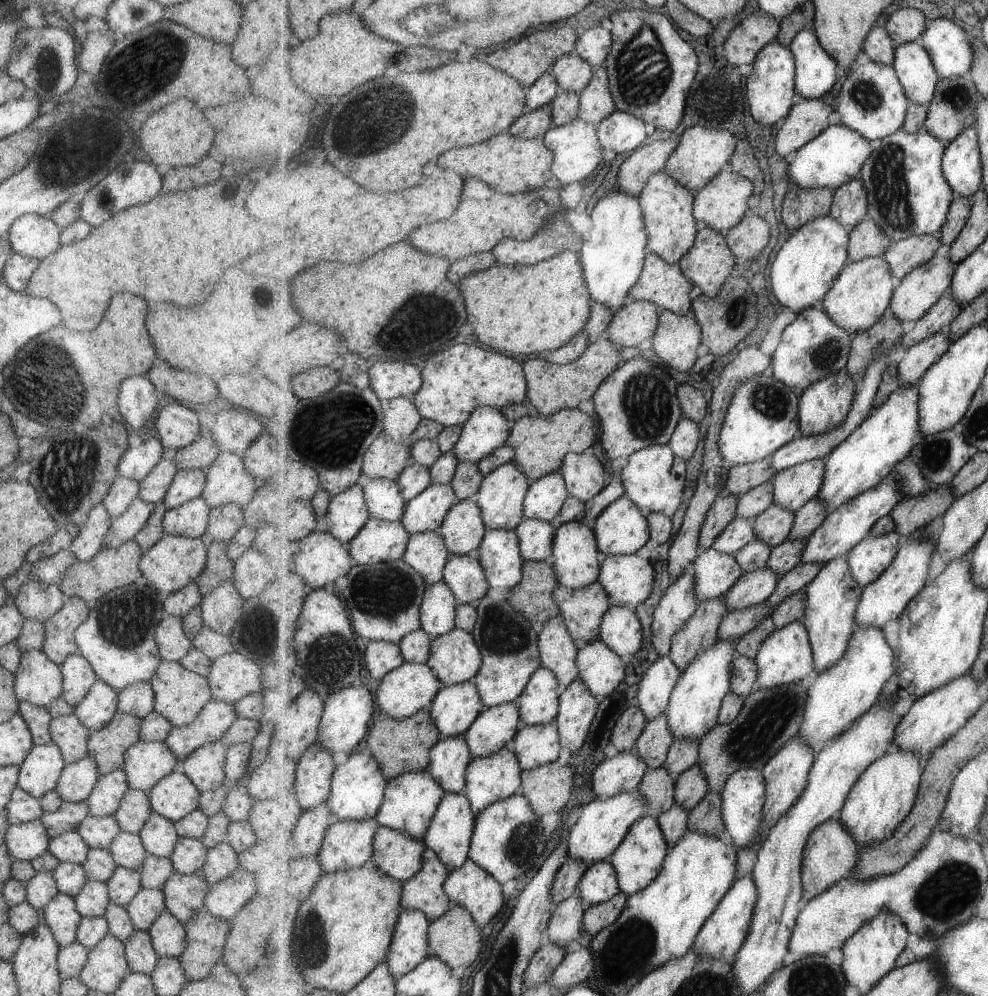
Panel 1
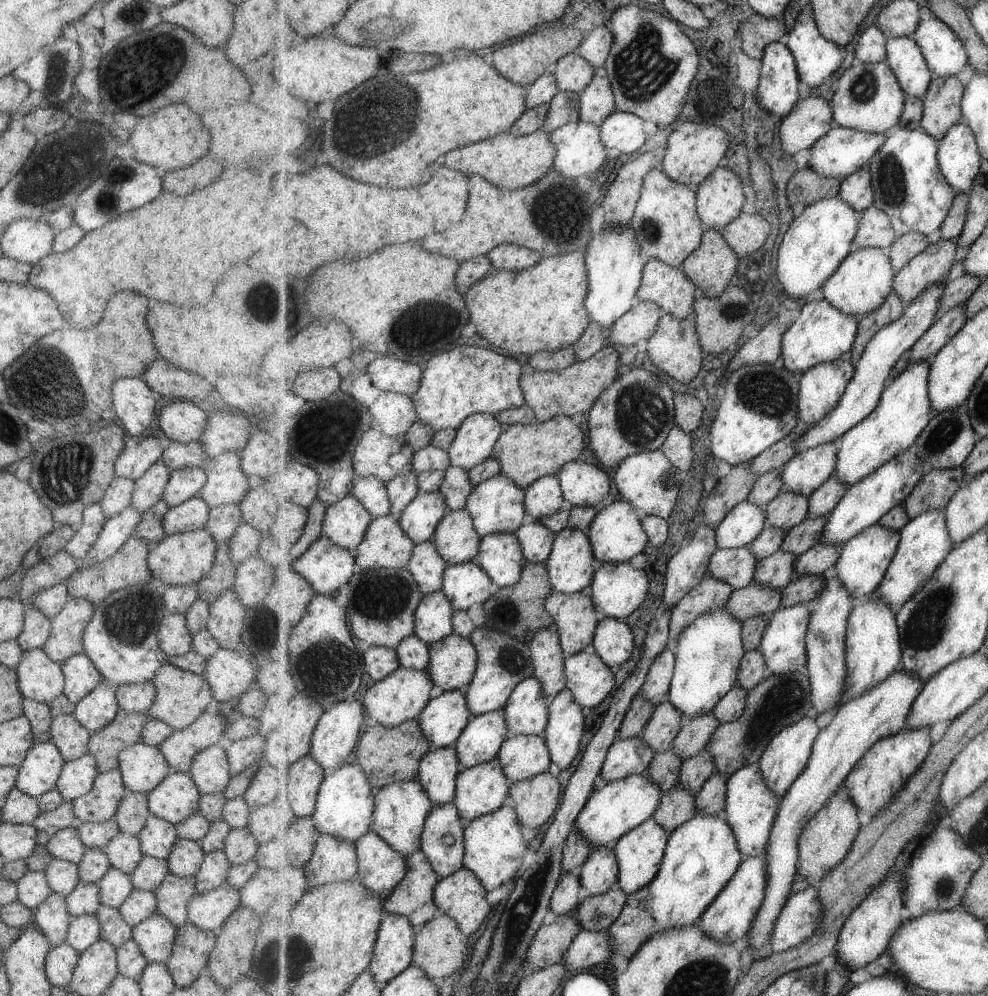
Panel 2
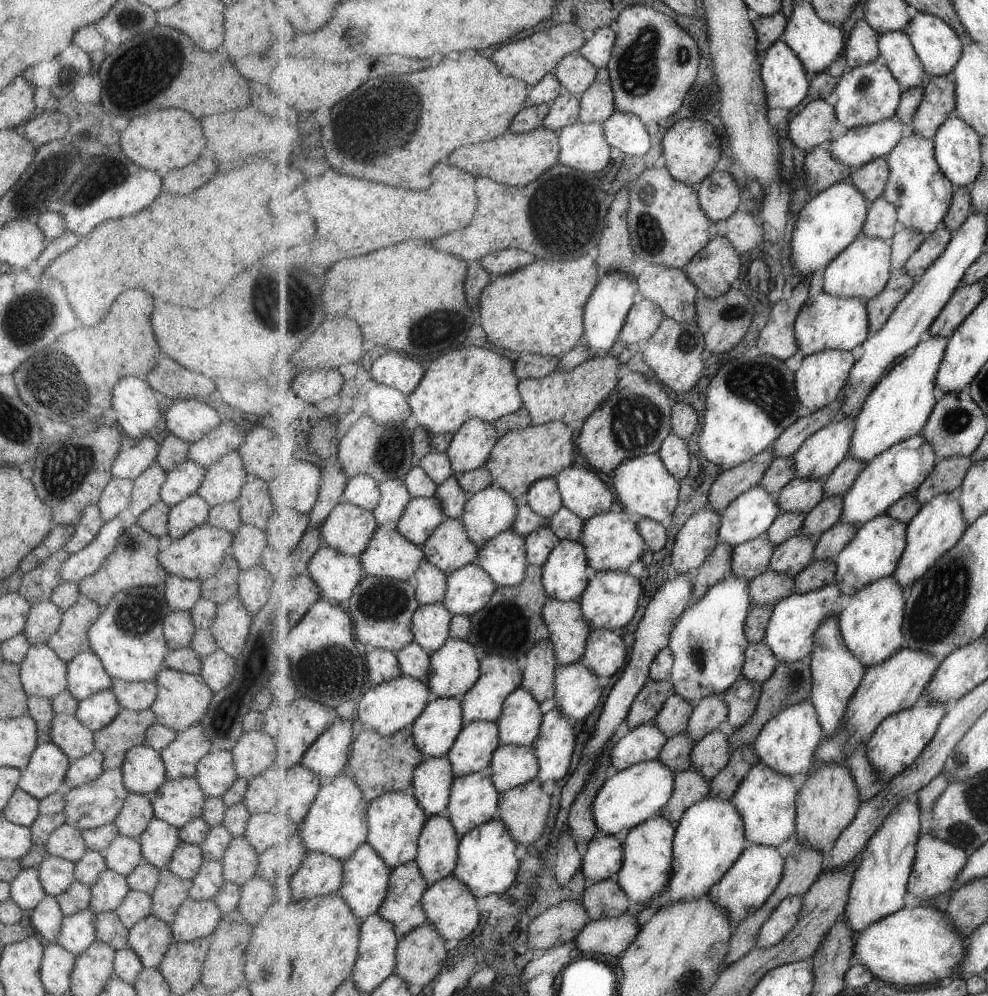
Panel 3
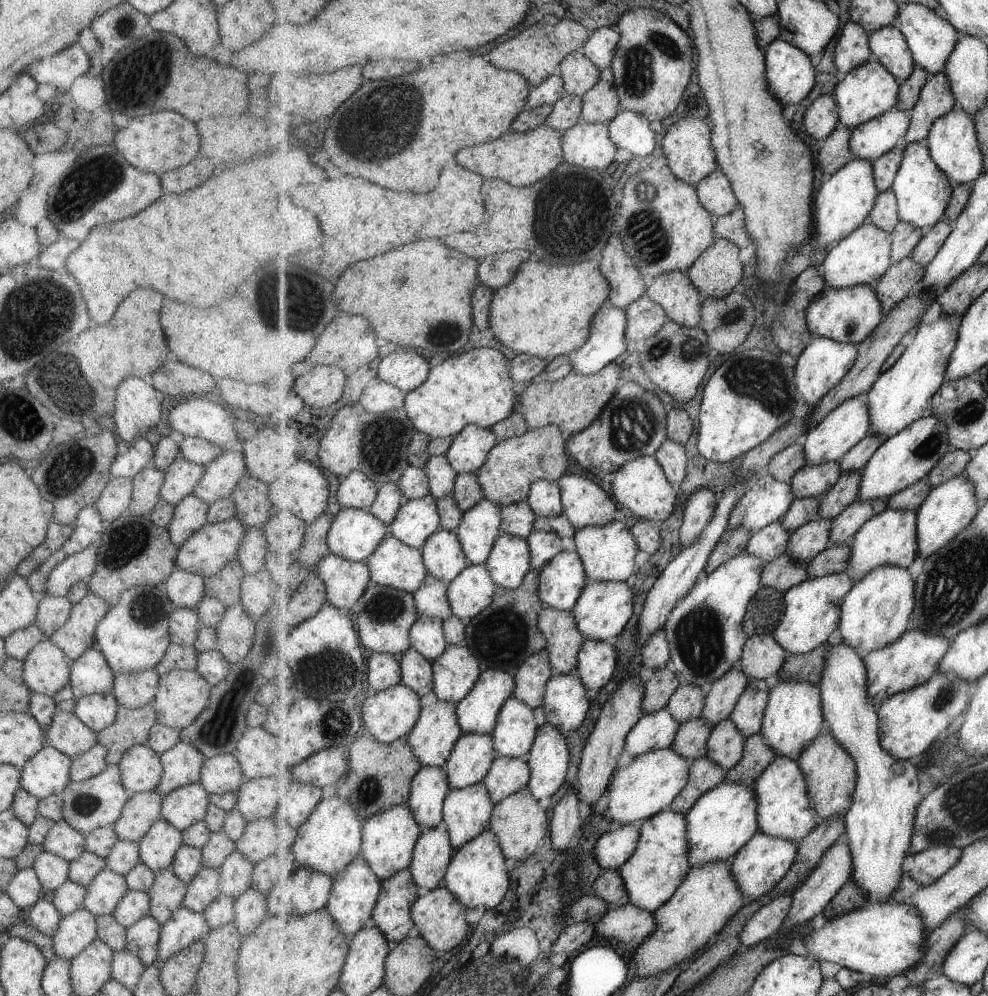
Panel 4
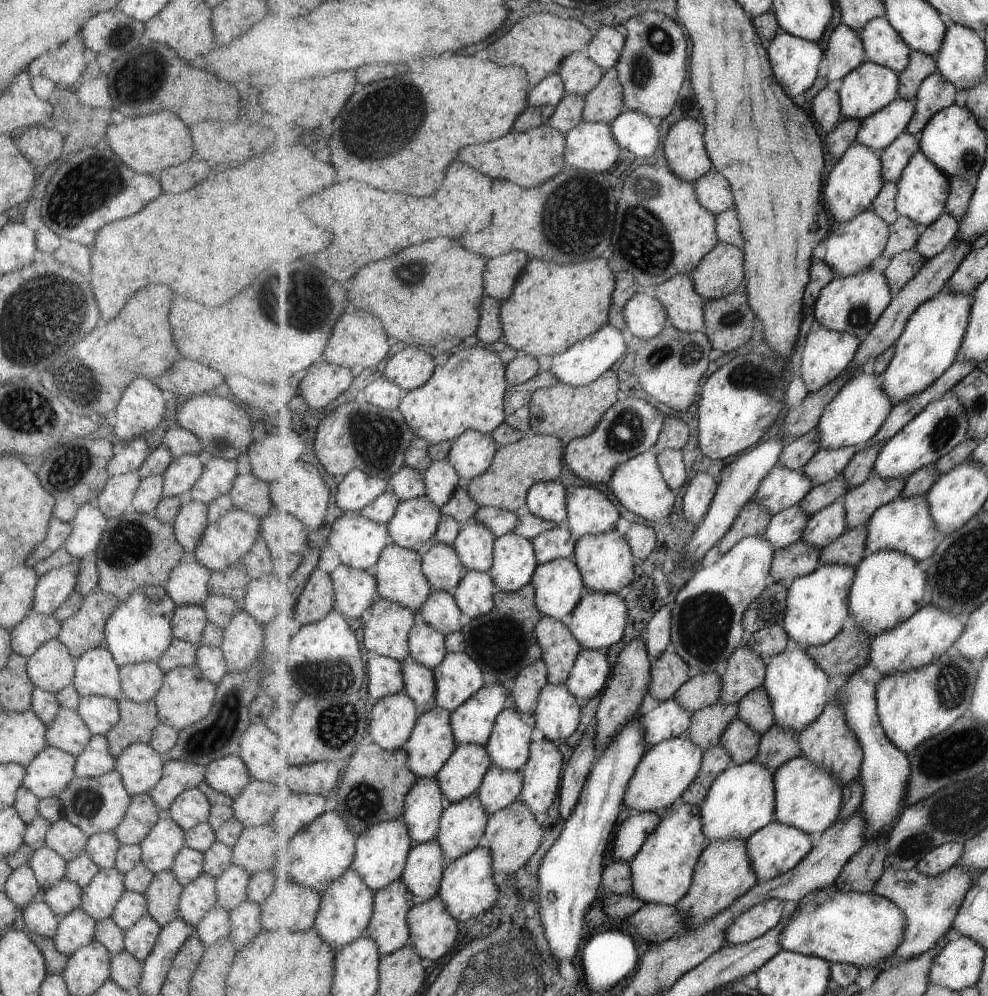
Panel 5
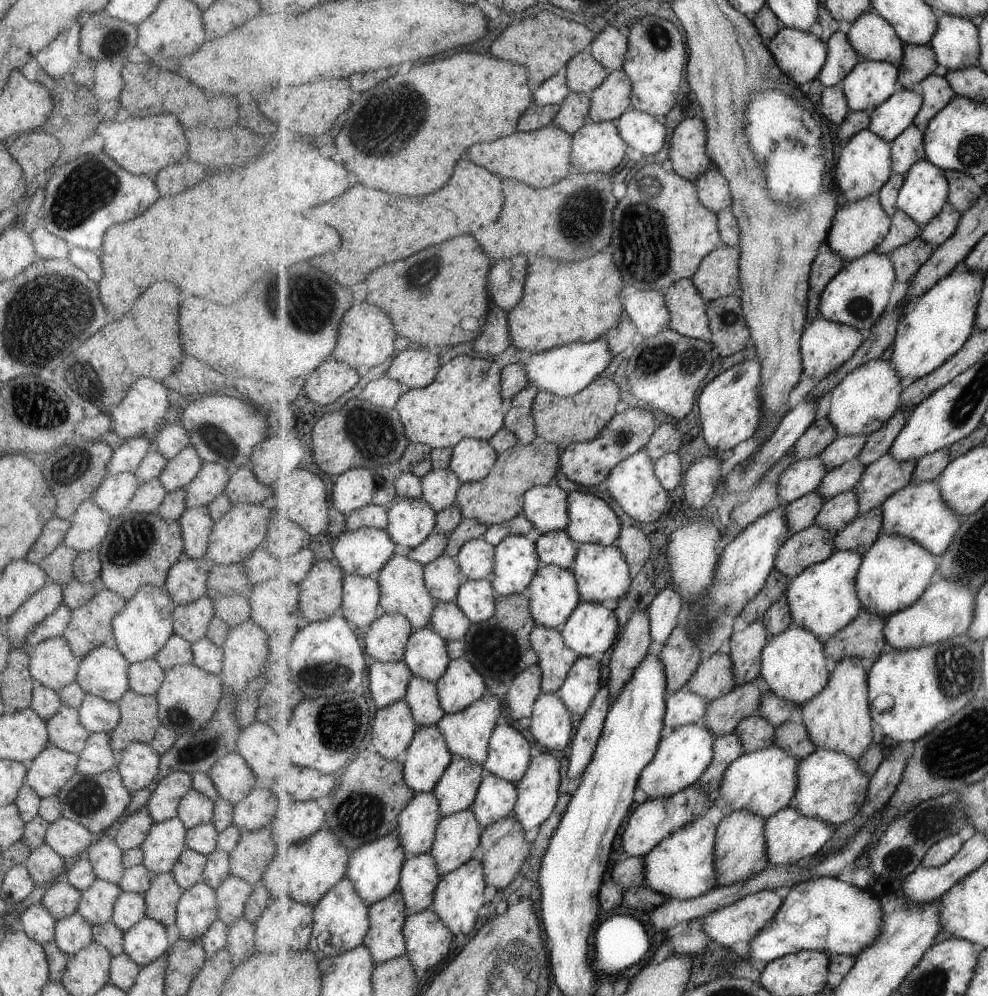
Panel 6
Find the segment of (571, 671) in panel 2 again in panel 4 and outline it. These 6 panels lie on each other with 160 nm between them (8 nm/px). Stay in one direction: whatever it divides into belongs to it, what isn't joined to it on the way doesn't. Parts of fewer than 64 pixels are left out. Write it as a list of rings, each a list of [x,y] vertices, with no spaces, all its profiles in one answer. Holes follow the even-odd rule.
[[[559,673],[546,684],[542,710],[547,722],[567,734],[585,722],[591,701],[589,689],[578,674]]]

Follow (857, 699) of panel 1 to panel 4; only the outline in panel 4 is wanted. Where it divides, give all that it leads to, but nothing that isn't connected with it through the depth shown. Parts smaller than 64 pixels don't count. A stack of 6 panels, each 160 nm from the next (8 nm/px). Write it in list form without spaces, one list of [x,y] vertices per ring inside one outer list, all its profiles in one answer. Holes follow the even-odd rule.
[[[885,565],[871,571],[857,582],[842,604],[842,618],[838,630],[844,643],[857,650],[873,652],[897,642],[910,630],[916,607],[916,581],[907,568]]]

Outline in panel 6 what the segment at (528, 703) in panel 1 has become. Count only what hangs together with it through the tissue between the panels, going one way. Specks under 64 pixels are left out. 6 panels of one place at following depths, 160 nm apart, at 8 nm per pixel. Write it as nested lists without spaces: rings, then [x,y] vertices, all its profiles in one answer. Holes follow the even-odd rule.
[[[499,724],[490,738],[490,754],[484,762],[486,773],[493,773],[515,783],[530,767],[531,744],[515,726]]]

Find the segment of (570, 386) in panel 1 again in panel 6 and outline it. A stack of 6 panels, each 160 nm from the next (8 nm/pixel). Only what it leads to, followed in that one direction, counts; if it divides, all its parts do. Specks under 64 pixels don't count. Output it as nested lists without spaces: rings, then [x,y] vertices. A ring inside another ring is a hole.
[[[597,378],[587,388],[584,388],[581,392],[574,394],[573,396],[562,397],[549,391],[539,391],[533,405],[534,421],[536,424],[536,433],[539,437],[543,437],[547,442],[558,445],[561,450],[564,450],[567,446],[573,443],[584,443],[590,440],[595,440],[603,428],[611,422],[612,418],[615,418],[617,414],[617,404],[621,400],[621,388],[615,380],[609,380],[609,378]]]

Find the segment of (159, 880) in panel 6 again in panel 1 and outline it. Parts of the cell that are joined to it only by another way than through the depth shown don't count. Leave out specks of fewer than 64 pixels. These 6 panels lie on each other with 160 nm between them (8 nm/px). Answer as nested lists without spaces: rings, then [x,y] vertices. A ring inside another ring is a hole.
[[[201,870],[190,875],[184,875],[173,871],[160,889],[164,896],[164,910],[183,924],[202,906],[204,896],[208,889],[208,884],[206,883]]]

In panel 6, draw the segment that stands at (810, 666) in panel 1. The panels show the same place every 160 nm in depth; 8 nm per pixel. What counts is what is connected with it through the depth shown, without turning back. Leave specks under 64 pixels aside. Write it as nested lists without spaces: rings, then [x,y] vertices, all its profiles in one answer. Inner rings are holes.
[[[837,551],[830,559],[806,568],[791,579],[786,598],[793,624],[811,630],[823,643],[849,626],[864,608],[856,587],[862,560],[863,555],[855,551]]]

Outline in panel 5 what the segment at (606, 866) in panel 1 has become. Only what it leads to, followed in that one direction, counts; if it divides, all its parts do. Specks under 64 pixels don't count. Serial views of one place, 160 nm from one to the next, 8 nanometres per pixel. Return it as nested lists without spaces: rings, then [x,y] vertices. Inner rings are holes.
[[[635,812],[616,828],[612,856],[614,861],[630,863],[645,844],[647,837],[659,826],[664,814]]]

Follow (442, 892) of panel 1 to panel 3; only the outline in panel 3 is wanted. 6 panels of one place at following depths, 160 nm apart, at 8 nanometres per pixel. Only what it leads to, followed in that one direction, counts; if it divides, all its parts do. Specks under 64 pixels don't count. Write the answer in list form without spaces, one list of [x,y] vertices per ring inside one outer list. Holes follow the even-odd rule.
[[[417,860],[394,868],[387,898],[378,913],[395,924],[399,936],[429,922],[422,898],[430,885]]]

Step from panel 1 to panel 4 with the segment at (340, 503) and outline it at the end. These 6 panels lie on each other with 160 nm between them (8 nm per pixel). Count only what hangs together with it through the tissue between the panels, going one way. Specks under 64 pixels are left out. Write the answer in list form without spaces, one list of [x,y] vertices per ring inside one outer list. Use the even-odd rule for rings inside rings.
[[[341,509],[328,532],[331,553],[347,560],[366,562],[387,537],[385,525],[368,509]]]

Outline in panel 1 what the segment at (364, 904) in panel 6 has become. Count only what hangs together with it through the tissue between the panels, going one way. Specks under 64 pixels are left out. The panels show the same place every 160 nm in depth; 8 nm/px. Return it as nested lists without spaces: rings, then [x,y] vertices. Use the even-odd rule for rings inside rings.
[[[379,825],[374,847],[371,863],[403,883],[422,870],[423,855],[427,848],[424,840],[399,829]]]

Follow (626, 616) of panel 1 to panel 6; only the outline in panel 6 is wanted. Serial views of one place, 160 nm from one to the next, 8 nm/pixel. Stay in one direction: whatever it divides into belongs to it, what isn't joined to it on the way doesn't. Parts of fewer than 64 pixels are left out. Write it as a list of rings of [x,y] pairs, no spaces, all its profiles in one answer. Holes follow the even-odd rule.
[[[579,657],[570,670],[566,683],[558,690],[567,708],[575,716],[583,717],[601,690],[601,664],[593,657]]]

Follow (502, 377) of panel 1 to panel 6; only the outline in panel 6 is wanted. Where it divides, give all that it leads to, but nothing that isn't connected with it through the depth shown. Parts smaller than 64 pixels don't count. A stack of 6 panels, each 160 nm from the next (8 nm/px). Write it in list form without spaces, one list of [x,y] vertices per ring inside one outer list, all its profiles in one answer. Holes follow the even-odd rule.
[[[457,355],[452,358],[438,370],[438,375],[429,386],[422,389],[410,389],[401,396],[396,406],[410,442],[423,443],[433,449],[454,447],[467,437],[489,441],[504,427],[506,408],[507,403],[502,396],[502,369],[492,358],[486,360],[467,355]]]

